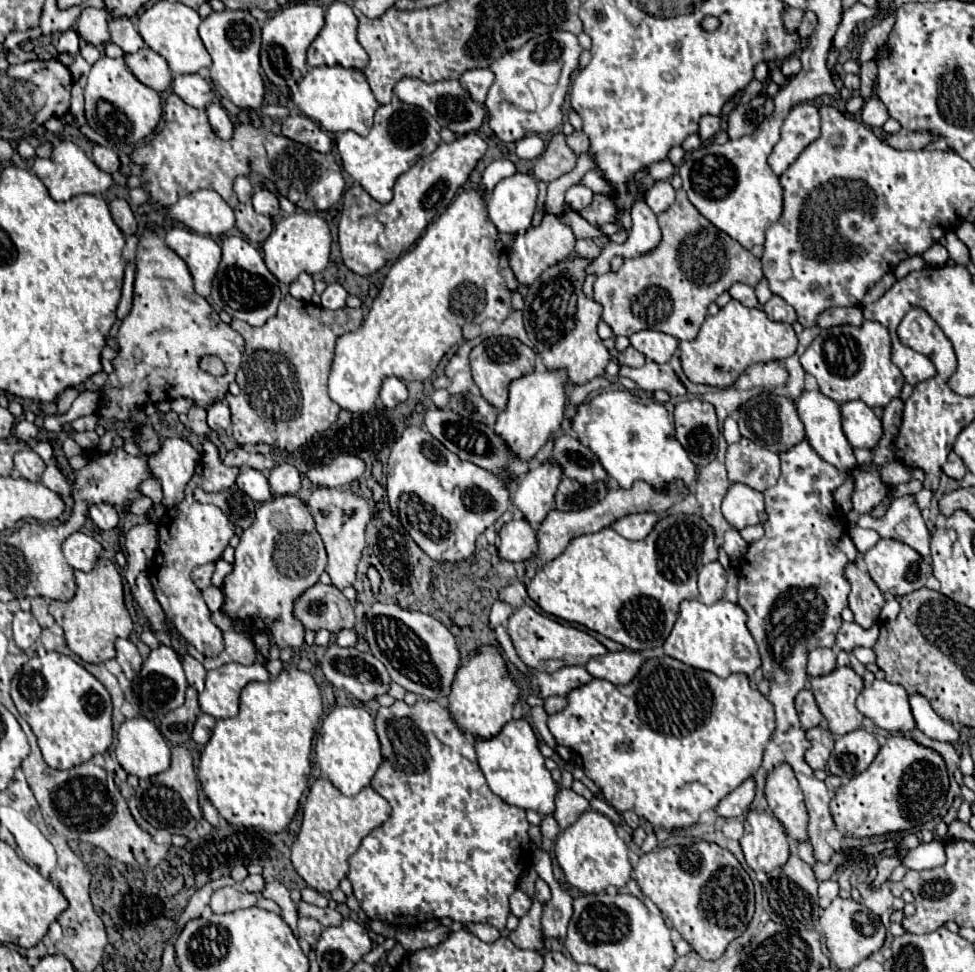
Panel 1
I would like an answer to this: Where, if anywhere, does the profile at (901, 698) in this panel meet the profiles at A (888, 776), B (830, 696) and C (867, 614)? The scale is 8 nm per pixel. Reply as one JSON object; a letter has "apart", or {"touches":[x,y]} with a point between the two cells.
{"A":{"touches":[899,732]},"B":{"touches":[856,705]},"C":"apart"}

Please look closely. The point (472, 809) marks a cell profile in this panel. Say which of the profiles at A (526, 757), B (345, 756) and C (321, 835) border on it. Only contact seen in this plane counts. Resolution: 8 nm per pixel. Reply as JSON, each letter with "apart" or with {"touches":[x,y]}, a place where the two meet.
{"A":{"touches":[487,782]},"B":{"touches":[380,750]},"C":{"touches":[372,829]}}

